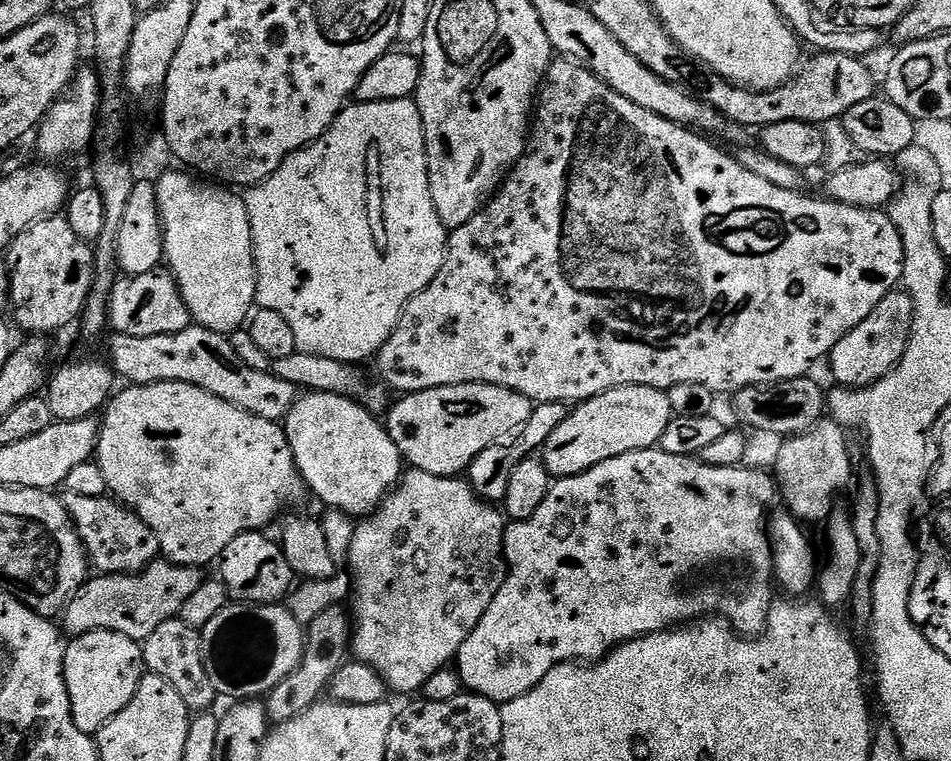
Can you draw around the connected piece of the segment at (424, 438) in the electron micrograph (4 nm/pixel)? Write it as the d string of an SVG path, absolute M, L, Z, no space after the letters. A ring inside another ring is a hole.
M455 384L401 395L386 413L386 427L401 457L413 469L459 477L491 444L507 441L530 418L532 400L493 384Z

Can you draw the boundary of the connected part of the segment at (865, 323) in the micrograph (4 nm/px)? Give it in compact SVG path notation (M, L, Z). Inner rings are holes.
M893 290L886 294L886 298L882 298L882 302L878 302L878 306L874 306L874 310L870 310L870 314L866 314L866 318L862 318L862 322L858 322L858 326L854 326L854 330L850 330L850 334L846 334L842 338L842 342L838 342L838 346L834 346L834 350L828 353L826 364L832 367L832 376L837 385L848 388L867 388L868 385L877 384L886 374L890 374L890 370L894 370L894 366L898 366L898 362L902 362L902 354L906 354L906 346L910 342L910 330L914 326L914 304L907 292L903 290Z

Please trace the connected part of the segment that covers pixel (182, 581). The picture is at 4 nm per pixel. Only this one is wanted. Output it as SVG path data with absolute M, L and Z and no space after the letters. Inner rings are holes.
M157 558L143 571L135 574L126 576L93 575L68 601L68 606L62 613L62 621L64 620L65 624L63 627L66 632L66 627L68 627L67 635L69 637L81 636L91 632L93 628L97 628L117 632L131 640L143 642L146 638L150 638L150 634L154 634L154 630L158 630L158 626L162 626L162 622L179 617L182 606L186 606L186 598L190 598L190 594L194 594L194 590L198 590L198 586L202 586L205 579L205 573L201 569L171 564L163 558Z

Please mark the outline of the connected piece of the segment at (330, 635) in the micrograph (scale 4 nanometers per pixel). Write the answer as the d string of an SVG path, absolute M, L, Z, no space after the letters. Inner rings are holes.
M324 606L306 624L304 657L293 673L278 682L266 696L268 719L273 725L285 724L310 710L329 691L334 674L346 663L350 652L350 612L344 606Z

